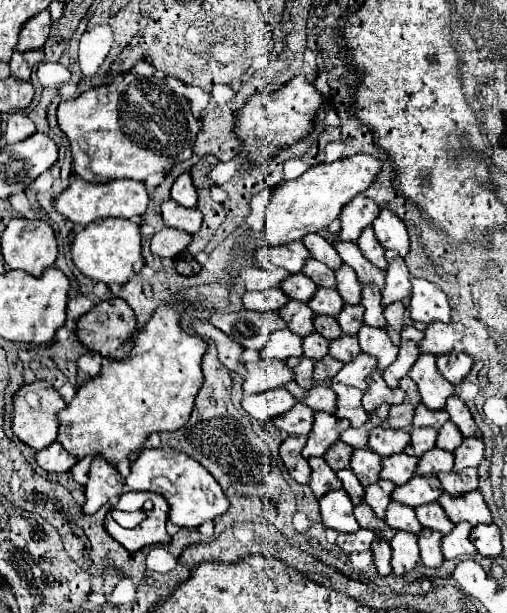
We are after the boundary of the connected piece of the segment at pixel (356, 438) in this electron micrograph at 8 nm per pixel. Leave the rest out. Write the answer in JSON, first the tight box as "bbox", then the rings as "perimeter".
{"bbox":[340,413,382,449],"perimeter":[[[370,413],[370,419],[368,419],[362,427],[358,427],[358,429],[350,427],[350,429],[342,431],[340,439],[342,439],[344,443],[352,445],[354,449],[358,449],[358,447],[366,447],[368,433],[370,433],[374,427],[378,427],[378,425],[382,425],[382,417],[378,417],[378,413]]]}

